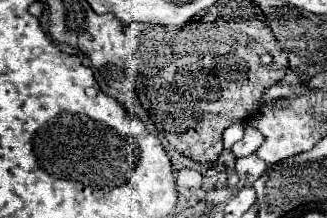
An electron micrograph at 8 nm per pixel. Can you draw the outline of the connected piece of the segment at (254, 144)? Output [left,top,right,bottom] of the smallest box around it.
[232,125,262,157]

